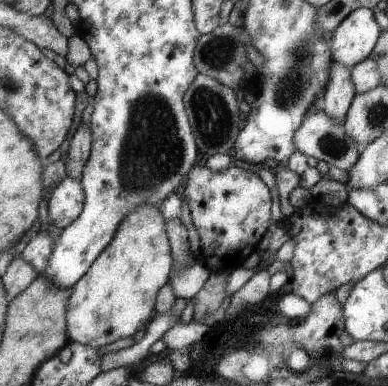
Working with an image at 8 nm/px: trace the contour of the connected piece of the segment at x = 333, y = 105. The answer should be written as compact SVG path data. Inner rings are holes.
M332 62L332 71L328 78L324 113L334 119L336 123L344 123L348 108L356 95L354 83L352 83L351 67L342 63Z

